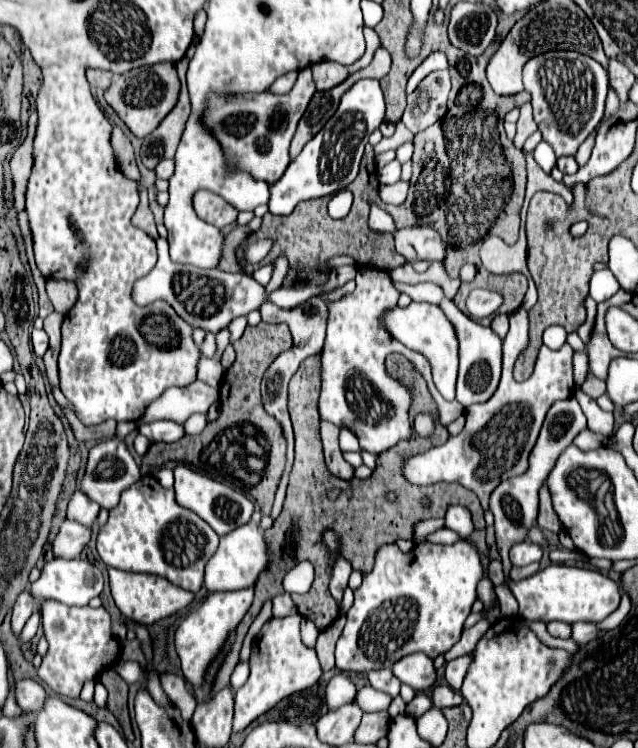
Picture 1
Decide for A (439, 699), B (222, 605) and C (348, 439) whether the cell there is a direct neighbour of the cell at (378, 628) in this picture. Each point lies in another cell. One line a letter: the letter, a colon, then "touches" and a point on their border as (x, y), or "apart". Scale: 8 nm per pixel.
A: apart
B: apart
C: apart

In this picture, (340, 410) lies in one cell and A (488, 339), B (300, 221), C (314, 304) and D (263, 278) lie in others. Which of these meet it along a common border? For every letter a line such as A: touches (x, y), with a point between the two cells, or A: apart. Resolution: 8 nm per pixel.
A: touches (395, 287)
B: touches (373, 268)
C: touches (325, 329)
D: apart

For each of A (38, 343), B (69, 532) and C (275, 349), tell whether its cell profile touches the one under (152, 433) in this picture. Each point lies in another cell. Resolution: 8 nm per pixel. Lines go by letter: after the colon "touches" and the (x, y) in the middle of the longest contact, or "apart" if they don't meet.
A: apart
B: apart
C: touches (168, 442)

